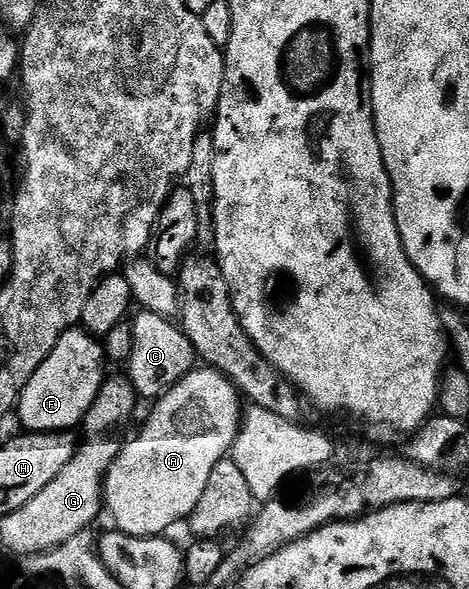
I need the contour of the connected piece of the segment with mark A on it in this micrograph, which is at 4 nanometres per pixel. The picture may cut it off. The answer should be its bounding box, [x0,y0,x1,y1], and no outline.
[103,367,245,537]

